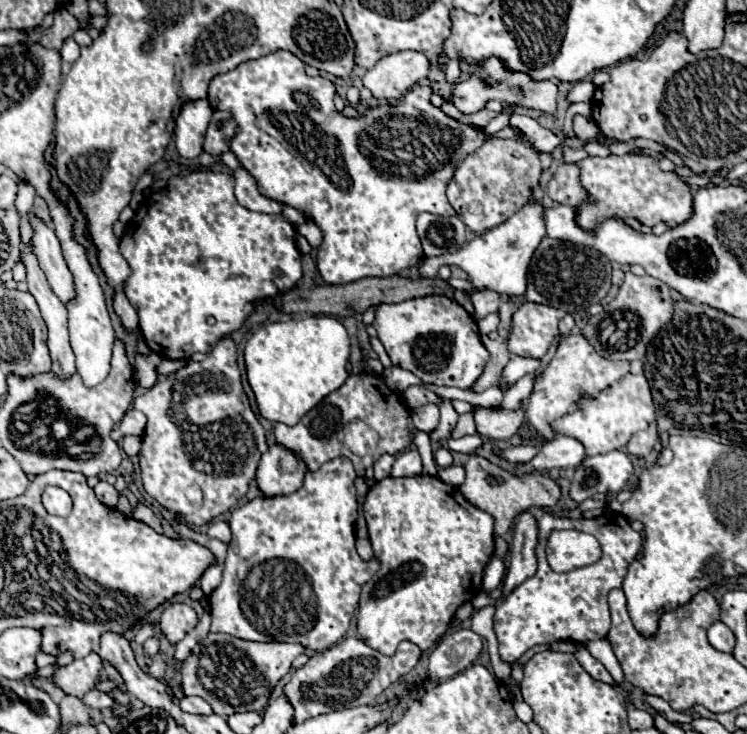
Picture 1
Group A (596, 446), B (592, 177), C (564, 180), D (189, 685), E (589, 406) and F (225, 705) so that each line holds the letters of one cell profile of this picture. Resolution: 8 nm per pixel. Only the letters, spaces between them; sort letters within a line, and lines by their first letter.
A E
B
C
D F

